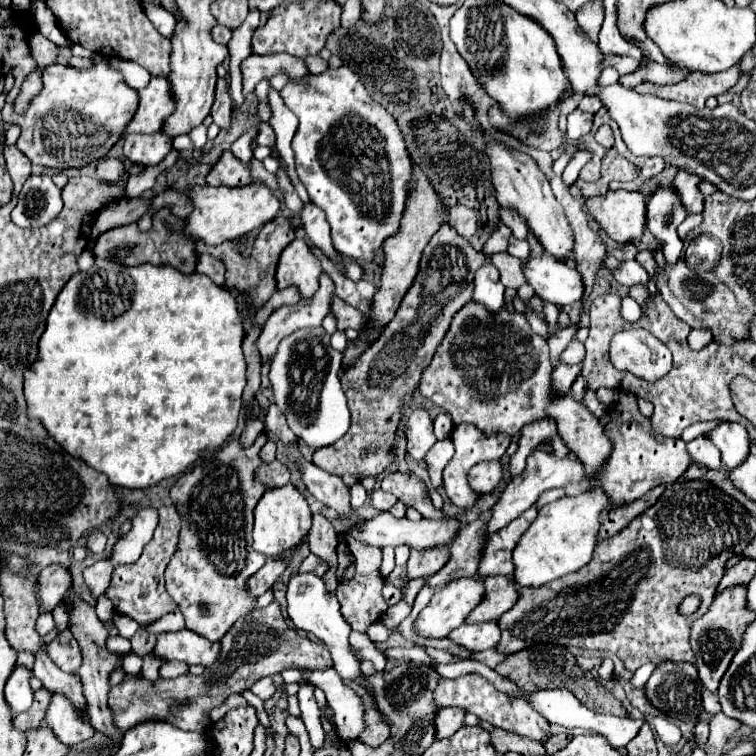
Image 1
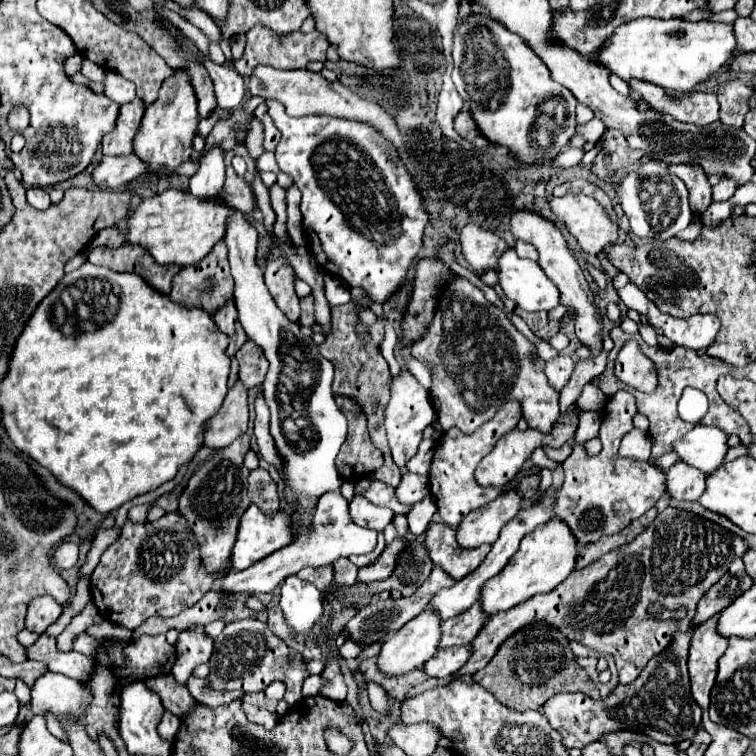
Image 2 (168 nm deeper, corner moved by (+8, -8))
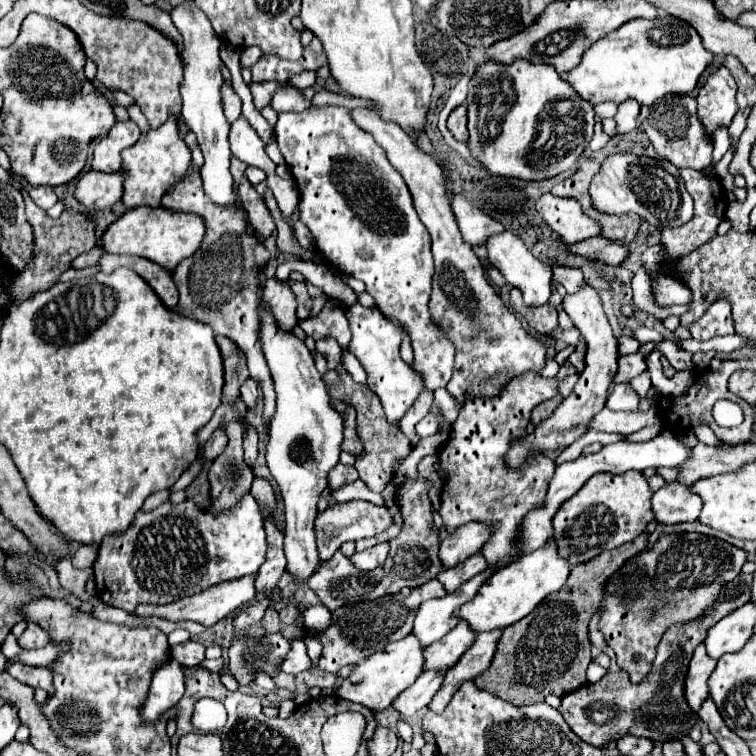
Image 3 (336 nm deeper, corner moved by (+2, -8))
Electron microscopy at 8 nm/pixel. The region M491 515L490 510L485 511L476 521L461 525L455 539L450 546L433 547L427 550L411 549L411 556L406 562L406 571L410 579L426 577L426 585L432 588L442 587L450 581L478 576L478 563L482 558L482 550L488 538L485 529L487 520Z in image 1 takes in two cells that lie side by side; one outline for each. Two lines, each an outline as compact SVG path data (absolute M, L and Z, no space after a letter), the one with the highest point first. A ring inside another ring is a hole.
M487 510L476 521L461 525L450 543L449 561L435 575L426 578L428 587L438 588L450 581L478 576L478 563L488 538L485 527L490 515Z
M450 546L433 547L427 550L411 549L411 556L406 562L406 571L410 579L429 578L435 575L449 561Z

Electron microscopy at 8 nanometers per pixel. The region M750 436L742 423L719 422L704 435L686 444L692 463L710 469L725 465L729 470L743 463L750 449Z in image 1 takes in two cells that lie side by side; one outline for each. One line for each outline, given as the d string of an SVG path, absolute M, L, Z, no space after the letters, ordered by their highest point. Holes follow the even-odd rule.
M719 422L704 436L719 449L721 464L729 470L738 467L749 455L750 436L742 423Z
M704 435L687 443L686 449L689 453L689 458L694 464L703 465L708 470L719 469L722 465L719 449Z

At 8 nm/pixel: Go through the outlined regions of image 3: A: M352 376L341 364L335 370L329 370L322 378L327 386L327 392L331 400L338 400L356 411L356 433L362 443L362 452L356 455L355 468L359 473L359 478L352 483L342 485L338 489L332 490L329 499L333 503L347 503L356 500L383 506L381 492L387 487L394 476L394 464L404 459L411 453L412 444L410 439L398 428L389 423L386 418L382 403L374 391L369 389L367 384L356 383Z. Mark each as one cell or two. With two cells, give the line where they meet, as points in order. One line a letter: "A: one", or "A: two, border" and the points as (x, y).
A: two, border (360, 477), (360, 480), (369, 489), (380, 494)

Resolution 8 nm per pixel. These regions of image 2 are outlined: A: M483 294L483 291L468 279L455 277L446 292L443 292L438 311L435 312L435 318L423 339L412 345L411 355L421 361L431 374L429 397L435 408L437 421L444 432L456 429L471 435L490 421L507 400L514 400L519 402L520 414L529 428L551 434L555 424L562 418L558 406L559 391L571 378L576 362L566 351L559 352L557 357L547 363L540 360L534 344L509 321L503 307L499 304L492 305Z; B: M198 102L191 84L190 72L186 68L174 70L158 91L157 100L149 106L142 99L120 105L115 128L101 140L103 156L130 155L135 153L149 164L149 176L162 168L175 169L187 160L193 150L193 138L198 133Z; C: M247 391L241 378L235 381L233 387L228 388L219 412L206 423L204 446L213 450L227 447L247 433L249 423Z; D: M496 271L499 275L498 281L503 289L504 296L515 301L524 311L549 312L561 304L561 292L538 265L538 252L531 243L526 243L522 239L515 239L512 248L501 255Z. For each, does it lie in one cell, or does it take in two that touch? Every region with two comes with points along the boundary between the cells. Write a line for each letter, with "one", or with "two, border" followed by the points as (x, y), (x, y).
A: two, border (546, 363), (544, 374), (548, 382), (558, 391)
B: two, border (146, 106), (132, 140), (132, 149), (134, 151)
C: one
D: two, border (512, 247), (521, 257), (530, 258), (537, 262)

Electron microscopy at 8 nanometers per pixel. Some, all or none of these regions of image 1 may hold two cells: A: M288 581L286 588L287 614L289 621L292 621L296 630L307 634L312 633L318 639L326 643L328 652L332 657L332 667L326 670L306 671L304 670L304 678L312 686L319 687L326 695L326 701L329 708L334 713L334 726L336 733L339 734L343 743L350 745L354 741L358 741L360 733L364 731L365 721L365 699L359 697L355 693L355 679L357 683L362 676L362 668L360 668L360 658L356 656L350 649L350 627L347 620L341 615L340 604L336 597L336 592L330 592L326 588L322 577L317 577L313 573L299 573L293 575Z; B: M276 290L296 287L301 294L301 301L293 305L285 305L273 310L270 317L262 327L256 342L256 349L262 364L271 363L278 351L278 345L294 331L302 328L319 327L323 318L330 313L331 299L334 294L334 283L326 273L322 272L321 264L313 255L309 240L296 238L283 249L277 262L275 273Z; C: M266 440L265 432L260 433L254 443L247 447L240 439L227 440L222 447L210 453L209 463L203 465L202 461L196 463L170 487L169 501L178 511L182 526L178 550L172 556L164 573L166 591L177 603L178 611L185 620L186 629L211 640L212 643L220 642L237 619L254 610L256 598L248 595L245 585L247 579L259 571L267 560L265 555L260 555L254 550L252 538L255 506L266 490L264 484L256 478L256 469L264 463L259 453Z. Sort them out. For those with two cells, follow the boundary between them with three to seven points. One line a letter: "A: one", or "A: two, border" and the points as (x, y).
A: two, border (332, 665), (345, 682), (354, 686)
B: two, border (321, 271), (318, 274), (318, 286), (315, 292), (309, 298), (301, 298)
C: one

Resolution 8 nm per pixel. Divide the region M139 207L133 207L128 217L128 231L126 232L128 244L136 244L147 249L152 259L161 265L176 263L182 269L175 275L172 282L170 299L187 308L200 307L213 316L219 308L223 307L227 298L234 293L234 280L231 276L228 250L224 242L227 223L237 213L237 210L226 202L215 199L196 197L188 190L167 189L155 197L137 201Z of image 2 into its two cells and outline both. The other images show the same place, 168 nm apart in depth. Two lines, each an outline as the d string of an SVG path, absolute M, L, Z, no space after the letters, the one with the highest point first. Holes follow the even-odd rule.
M167 189L162 193L155 195L155 197L142 199L137 201L139 207L133 207L130 217L128 217L128 231L126 232L128 244L136 244L147 249L151 254L152 259L161 265L176 263L177 266L187 267L195 265L201 259L206 258L210 252L220 242L224 242L227 223L230 218L237 213L237 210L226 202L215 199L203 199L196 197L188 190L181 189Z
M225 242L215 245L215 248L195 265L182 267L172 282L170 299L187 308L200 307L213 316L219 308L223 307L227 298L234 293L234 280L231 276L228 250Z

